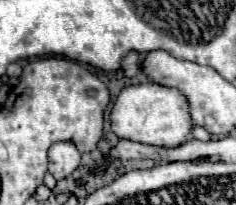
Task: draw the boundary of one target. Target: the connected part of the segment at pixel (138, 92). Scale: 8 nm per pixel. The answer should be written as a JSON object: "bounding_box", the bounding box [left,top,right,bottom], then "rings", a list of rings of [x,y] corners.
{"bounding_box":[111,82,191,146],"rings":[[[145,82],[145,84],[135,84],[135,86],[125,86],[111,110],[111,130],[125,140],[133,142],[143,142],[143,144],[153,144],[153,146],[179,146],[187,140],[191,132],[191,116],[189,116],[189,106],[181,92],[175,88],[165,88],[155,82]]]}

